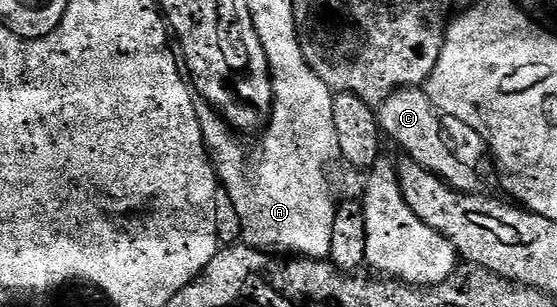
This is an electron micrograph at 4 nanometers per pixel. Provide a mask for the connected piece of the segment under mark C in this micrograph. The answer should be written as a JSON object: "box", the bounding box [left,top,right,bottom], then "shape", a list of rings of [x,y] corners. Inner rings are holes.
{"box":[379,88,479,192],"shape":[[[399,88],[390,98],[386,98],[379,105],[380,131],[385,137],[388,136],[404,151],[407,159],[418,162],[427,172],[432,172],[438,178],[456,189],[457,192],[473,192],[479,189],[478,176],[474,169],[470,168],[461,158],[454,156],[444,134],[440,130],[441,113],[430,102],[427,91],[420,88]]]}

